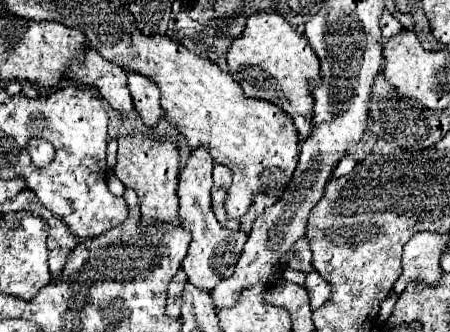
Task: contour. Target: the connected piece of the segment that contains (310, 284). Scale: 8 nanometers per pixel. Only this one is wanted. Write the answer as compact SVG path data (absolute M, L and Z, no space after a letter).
M315 271L307 273L305 289L307 289L309 297L311 297L311 309L313 309L313 311L315 311L317 307L321 307L321 305L327 301L327 297L331 295L329 285L327 285L327 283L323 281L323 277L319 277L319 273L315 273Z

